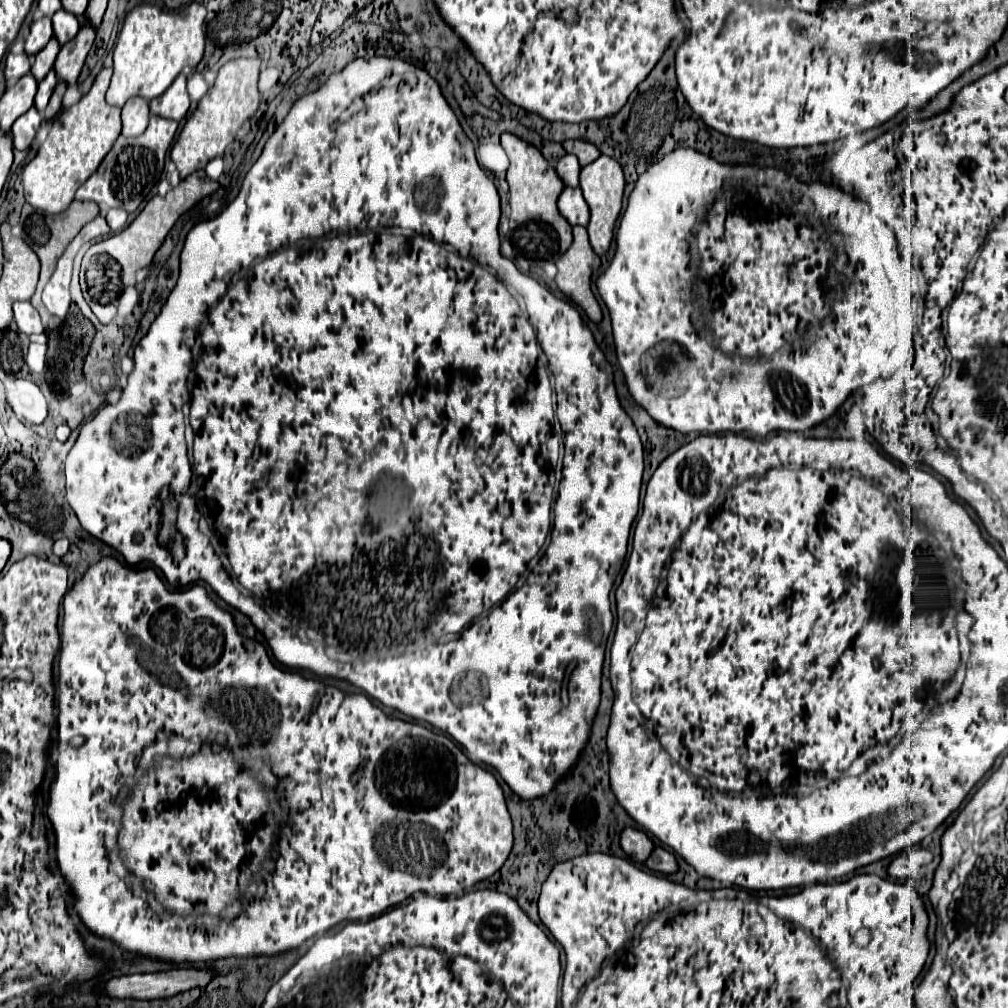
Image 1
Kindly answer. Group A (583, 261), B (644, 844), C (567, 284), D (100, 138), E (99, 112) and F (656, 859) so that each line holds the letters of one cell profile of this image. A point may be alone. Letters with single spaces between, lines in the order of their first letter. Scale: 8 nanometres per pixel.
A C
B
D E
F

